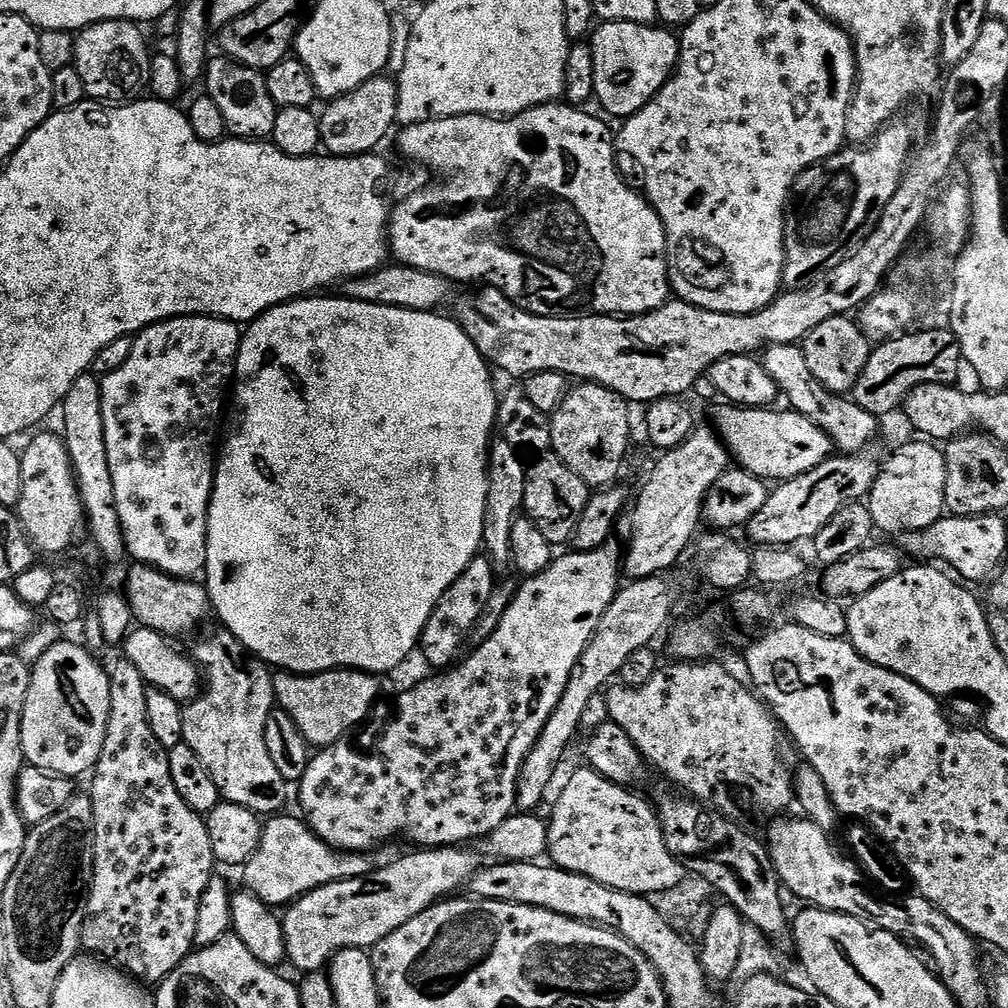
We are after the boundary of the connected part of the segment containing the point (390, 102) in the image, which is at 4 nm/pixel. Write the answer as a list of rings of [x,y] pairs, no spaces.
[[[381,74],[379,76],[372,76],[366,82],[362,82],[362,86],[358,86],[358,90],[350,90],[350,94],[346,94],[345,96],[339,96],[337,100],[331,101],[327,105],[328,109],[325,112],[321,111],[319,113],[320,118],[320,143],[322,145],[323,151],[327,153],[329,156],[362,156],[365,154],[372,154],[377,151],[376,148],[380,143],[383,142],[384,139],[388,136],[388,131],[391,130],[392,127],[395,129],[397,127],[398,121],[396,115],[398,114],[398,102],[400,98],[398,96],[398,90],[396,89],[396,80],[390,78],[387,80],[387,75]]]

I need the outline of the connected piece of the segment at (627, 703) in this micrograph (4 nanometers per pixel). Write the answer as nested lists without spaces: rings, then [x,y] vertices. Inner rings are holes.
[[[676,662],[673,668],[661,667],[652,675],[648,681],[637,688],[627,686],[612,686],[607,689],[608,698],[608,718],[611,723],[622,726],[626,734],[638,746],[638,750],[644,759],[648,761],[653,769],[656,768],[672,784],[677,784],[681,793],[687,794],[691,799],[715,810],[721,814],[736,814],[732,812],[745,812],[748,816],[768,816],[775,817],[777,814],[784,814],[788,807],[794,804],[794,772],[784,761],[784,752],[780,749],[780,736],[782,737],[782,725],[775,716],[772,715],[767,704],[760,699],[759,695],[747,683],[744,684],[736,676],[731,676],[726,669],[716,662]]]

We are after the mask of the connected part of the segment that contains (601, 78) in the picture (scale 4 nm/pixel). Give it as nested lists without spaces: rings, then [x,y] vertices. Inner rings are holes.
[[[610,22],[609,24],[601,23],[599,27],[593,31],[590,37],[592,46],[592,57],[594,58],[594,86],[596,87],[595,99],[600,100],[600,104],[612,116],[620,116],[619,118],[627,118],[633,116],[638,110],[642,110],[642,106],[646,106],[649,102],[658,95],[662,90],[662,86],[666,86],[666,82],[672,79],[676,63],[680,61],[680,42],[679,39],[667,27],[655,26],[652,28],[651,23],[639,24],[638,22]]]

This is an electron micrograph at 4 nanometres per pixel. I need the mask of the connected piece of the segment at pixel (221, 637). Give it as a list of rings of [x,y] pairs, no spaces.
[[[219,630],[213,636],[208,636],[205,640],[200,640],[196,644],[196,652],[194,651],[194,659],[202,669],[203,679],[206,681],[206,691],[197,696],[195,700],[183,705],[184,713],[182,714],[182,734],[184,735],[184,743],[190,746],[190,750],[194,750],[194,754],[198,754],[198,758],[202,758],[202,766],[206,766],[206,770],[210,770],[210,778],[214,778],[214,782],[218,786],[221,797],[229,804],[237,804],[238,806],[246,806],[246,810],[255,812],[261,818],[271,818],[277,814],[283,813],[284,808],[288,804],[288,788],[290,782],[286,778],[282,778],[282,774],[278,774],[278,766],[274,766],[274,761],[270,758],[270,750],[266,750],[266,722],[270,718],[270,714],[274,710],[276,704],[276,695],[274,694],[274,682],[272,681],[274,672],[269,665],[263,660],[249,652],[246,646],[242,646],[242,642],[238,642],[238,638],[234,638],[231,632],[227,630]]]

